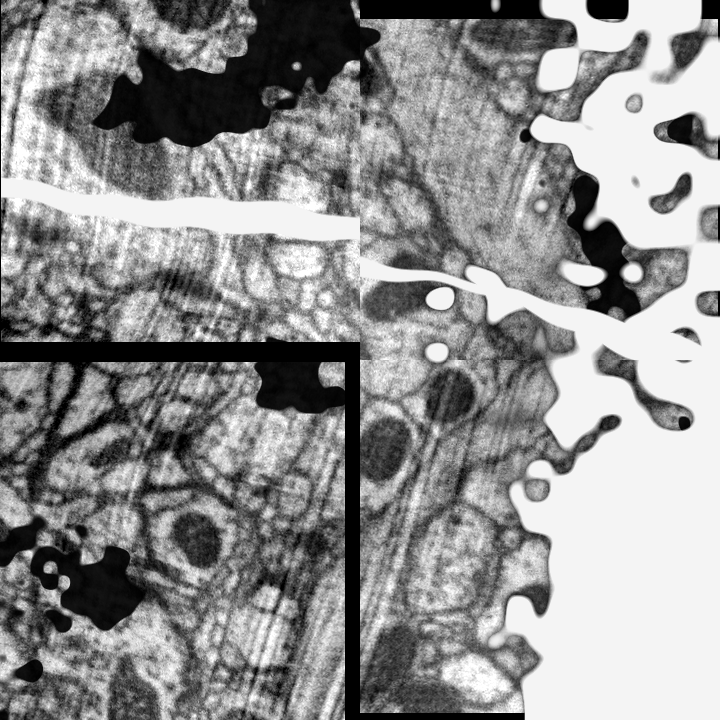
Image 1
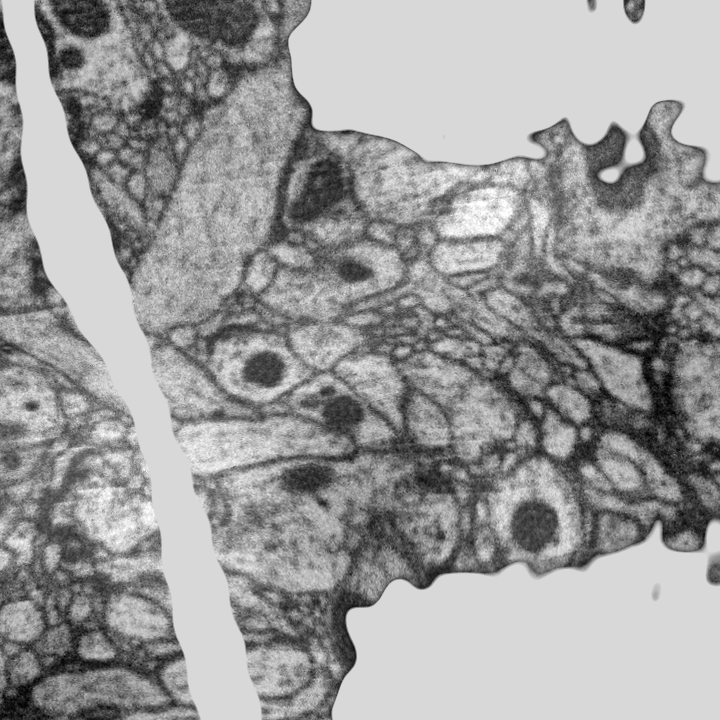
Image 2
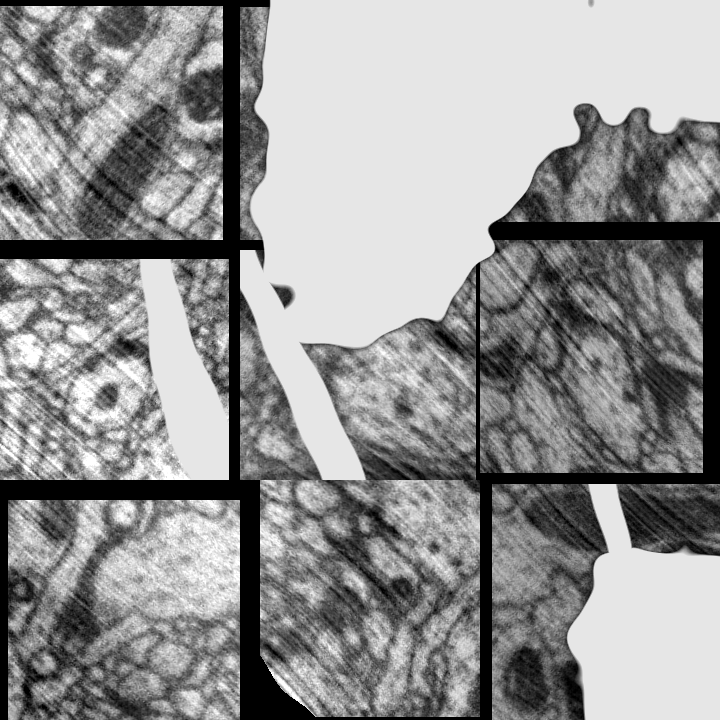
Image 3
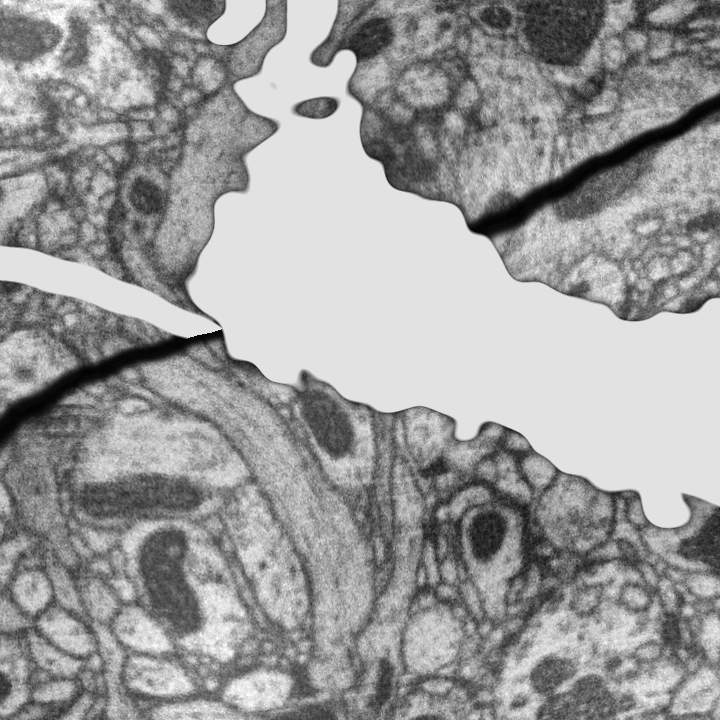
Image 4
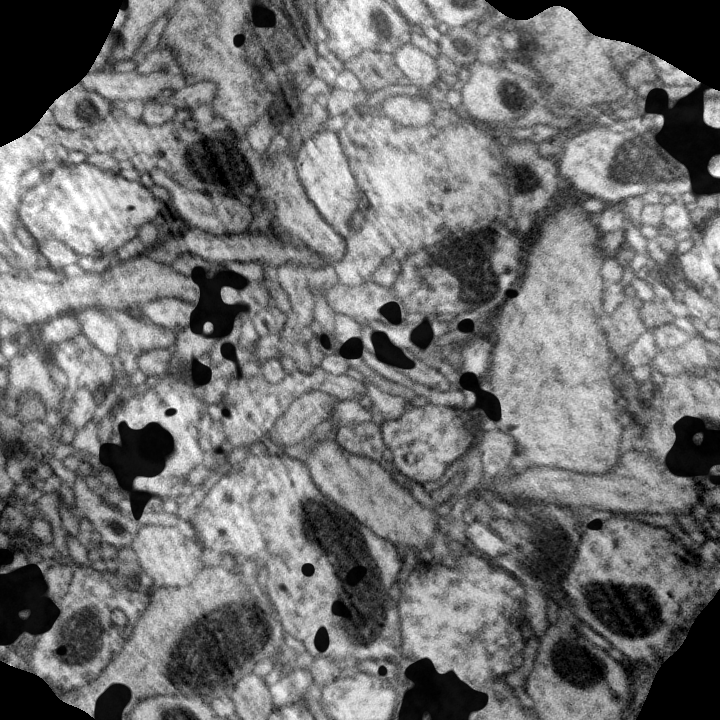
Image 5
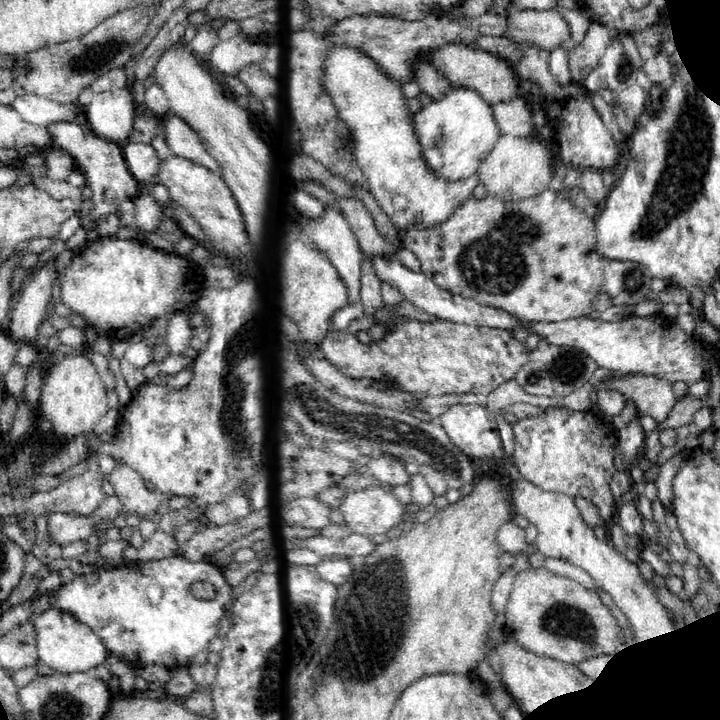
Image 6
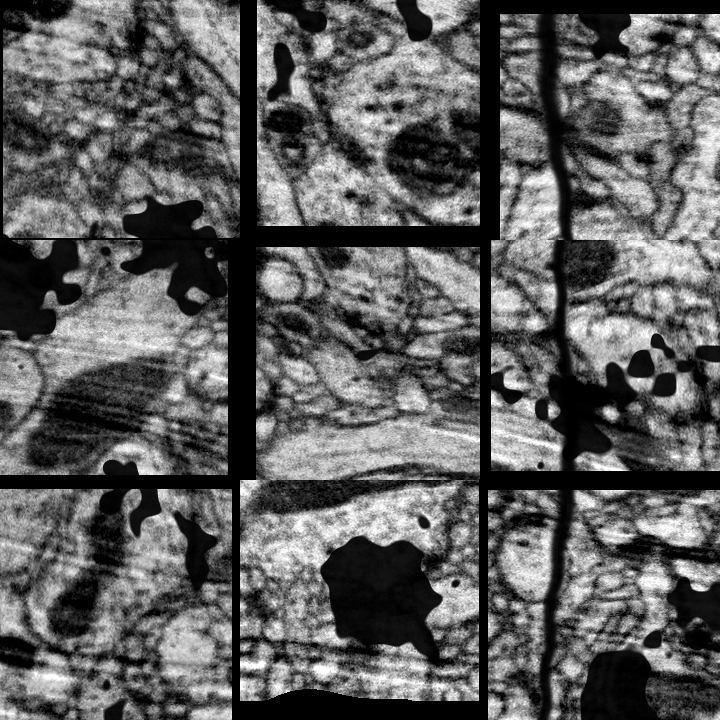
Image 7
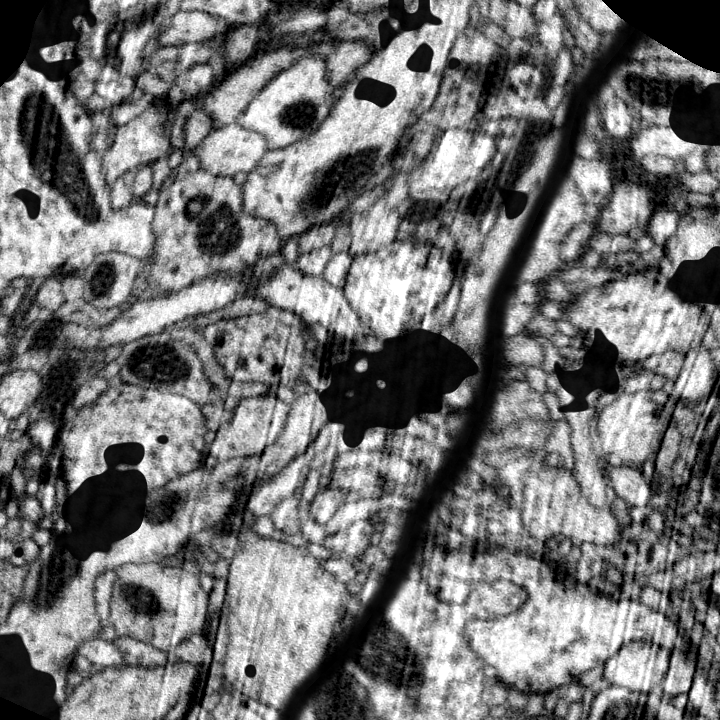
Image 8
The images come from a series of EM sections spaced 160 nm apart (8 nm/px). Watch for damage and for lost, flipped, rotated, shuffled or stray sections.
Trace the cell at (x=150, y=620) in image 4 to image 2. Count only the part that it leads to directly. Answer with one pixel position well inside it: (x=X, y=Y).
(x=134, y=618)

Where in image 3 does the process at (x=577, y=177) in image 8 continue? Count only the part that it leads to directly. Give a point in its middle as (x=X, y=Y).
(x=25, y=350)

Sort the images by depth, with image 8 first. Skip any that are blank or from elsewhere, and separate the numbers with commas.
8, 6, 7, 3, 5, 2, 1, 4

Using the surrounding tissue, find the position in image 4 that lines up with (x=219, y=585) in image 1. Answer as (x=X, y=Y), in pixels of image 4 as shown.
(x=466, y=596)

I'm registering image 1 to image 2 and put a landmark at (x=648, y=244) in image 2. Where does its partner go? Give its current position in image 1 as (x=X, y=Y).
(x=106, y=233)

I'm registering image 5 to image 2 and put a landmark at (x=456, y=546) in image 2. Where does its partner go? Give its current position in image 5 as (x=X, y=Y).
(x=208, y=503)

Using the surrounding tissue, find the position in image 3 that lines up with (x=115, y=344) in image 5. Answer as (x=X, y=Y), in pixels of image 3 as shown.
(x=12, y=384)

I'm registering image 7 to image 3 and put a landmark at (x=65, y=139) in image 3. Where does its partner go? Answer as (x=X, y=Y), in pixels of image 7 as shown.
(x=432, y=620)

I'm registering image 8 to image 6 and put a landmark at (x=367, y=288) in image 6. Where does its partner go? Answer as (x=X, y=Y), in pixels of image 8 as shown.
(x=332, y=275)

